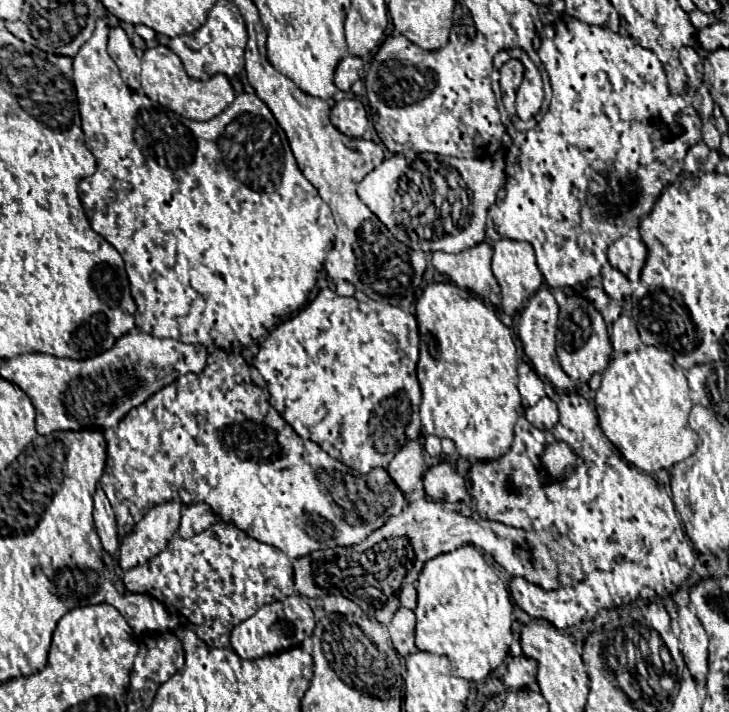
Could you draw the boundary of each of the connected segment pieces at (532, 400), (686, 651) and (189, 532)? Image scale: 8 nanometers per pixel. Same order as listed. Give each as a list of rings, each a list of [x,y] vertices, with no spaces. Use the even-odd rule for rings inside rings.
[[[522,363],[518,367],[518,391],[526,407],[536,405],[546,395],[546,381],[528,363]]]
[[[678,607],[678,625],[680,625],[680,655],[690,671],[690,677],[700,683],[706,683],[708,633],[704,631],[700,619],[688,607]]]
[[[190,503],[182,505],[182,523],[180,523],[180,535],[182,537],[192,537],[204,529],[208,529],[214,521],[214,511],[212,507],[204,503]]]

